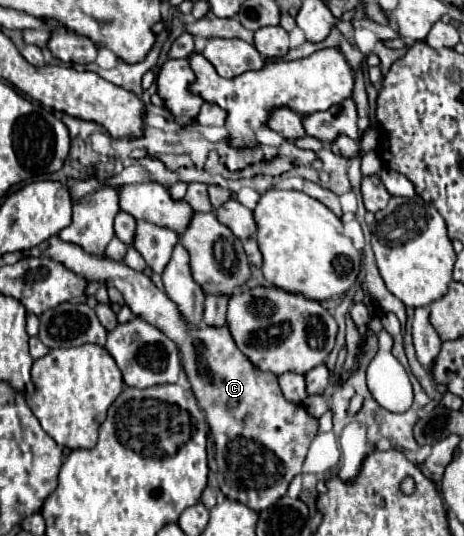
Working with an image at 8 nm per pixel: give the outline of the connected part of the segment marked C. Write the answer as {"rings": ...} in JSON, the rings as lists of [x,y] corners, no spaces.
{"rings":[[[56,235],[24,253],[60,261],[88,281],[114,285],[124,295],[126,305],[136,317],[154,325],[176,343],[182,367],[186,371],[194,397],[206,415],[210,435],[216,443],[218,483],[228,499],[240,501],[254,511],[262,511],[286,495],[290,481],[302,473],[302,463],[306,459],[308,447],[318,433],[318,419],[312,417],[304,409],[304,405],[290,403],[282,395],[276,375],[258,369],[236,347],[228,325],[190,325],[182,317],[178,305],[164,291],[160,291],[150,281],[150,277],[126,267],[124,263],[92,257],[78,245],[60,241]]]}

